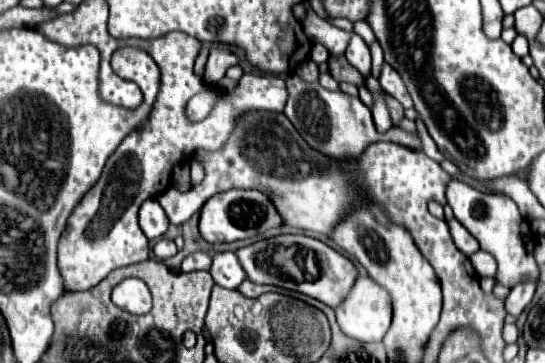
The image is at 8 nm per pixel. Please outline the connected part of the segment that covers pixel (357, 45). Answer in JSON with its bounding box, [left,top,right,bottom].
[345,34,371,76]

